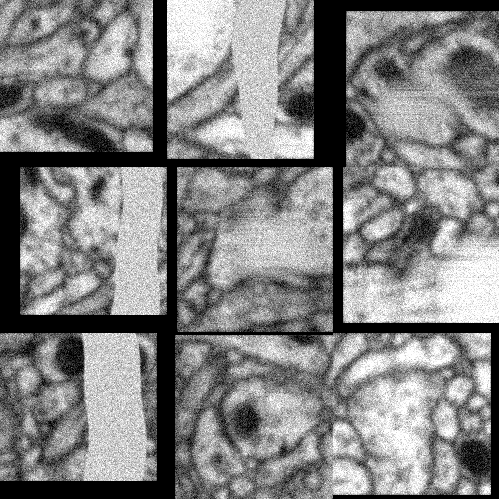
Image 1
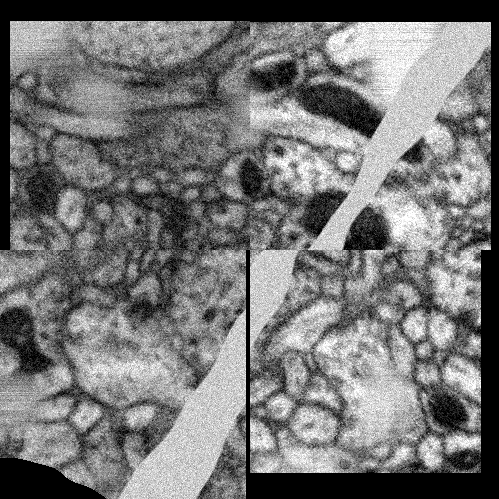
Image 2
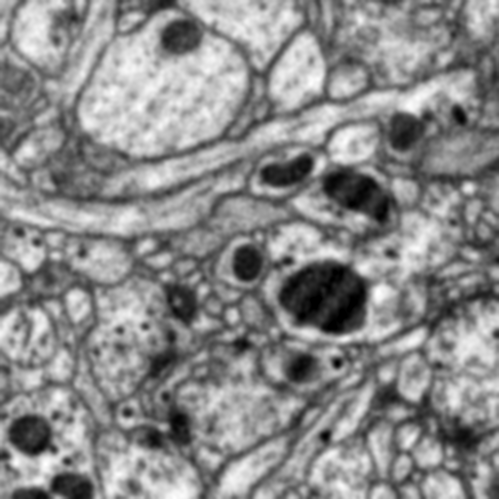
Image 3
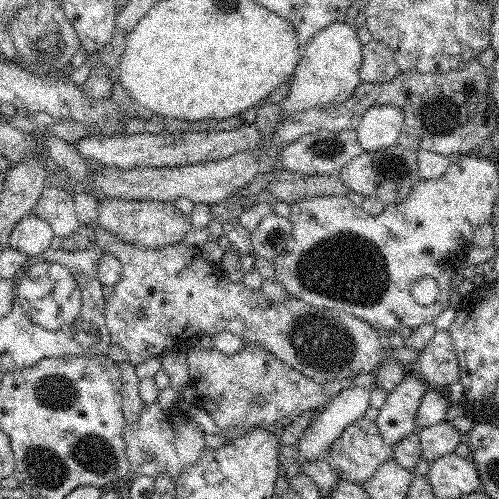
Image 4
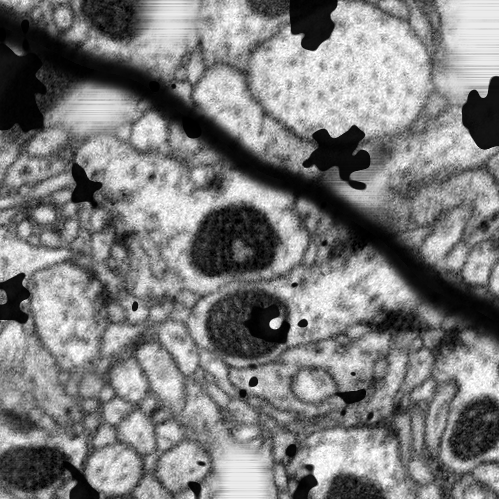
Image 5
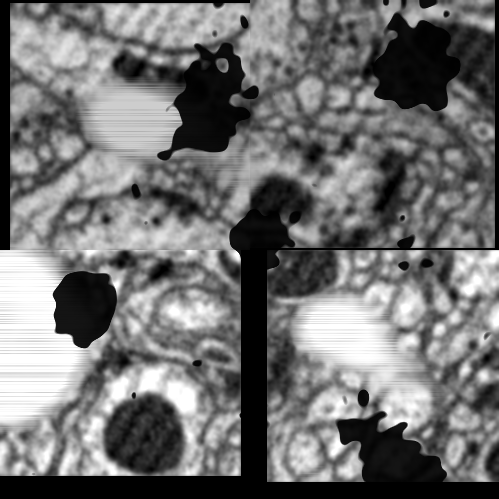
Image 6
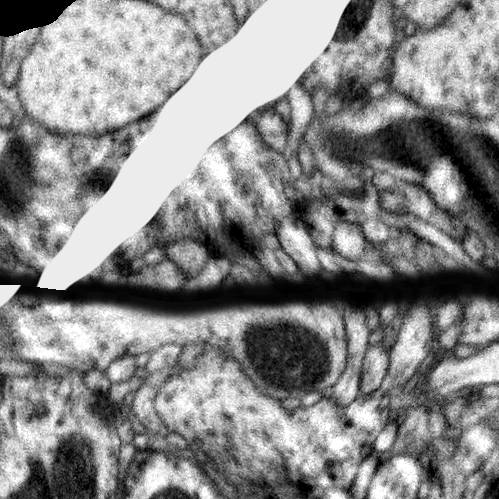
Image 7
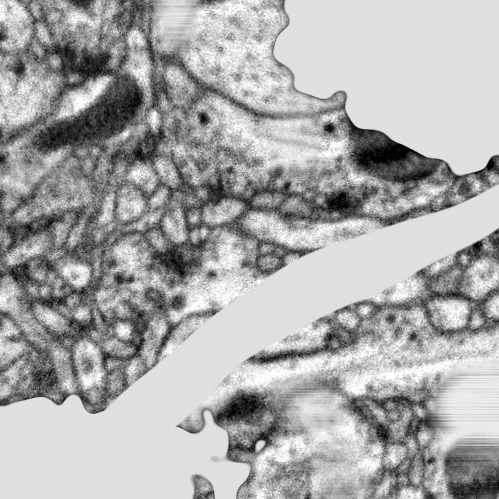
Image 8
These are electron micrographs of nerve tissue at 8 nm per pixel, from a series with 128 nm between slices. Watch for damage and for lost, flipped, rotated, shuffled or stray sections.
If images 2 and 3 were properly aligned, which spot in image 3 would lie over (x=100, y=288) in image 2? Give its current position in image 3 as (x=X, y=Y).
(x=109, y=401)

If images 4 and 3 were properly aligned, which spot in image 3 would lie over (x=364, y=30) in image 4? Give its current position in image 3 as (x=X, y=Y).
(x=325, y=53)

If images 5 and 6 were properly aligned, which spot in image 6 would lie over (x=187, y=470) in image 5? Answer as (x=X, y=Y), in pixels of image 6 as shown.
(x=342, y=406)

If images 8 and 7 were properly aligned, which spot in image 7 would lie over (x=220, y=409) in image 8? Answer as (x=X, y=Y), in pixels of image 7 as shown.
(x=319, y=357)

